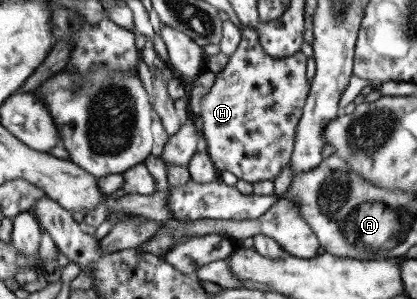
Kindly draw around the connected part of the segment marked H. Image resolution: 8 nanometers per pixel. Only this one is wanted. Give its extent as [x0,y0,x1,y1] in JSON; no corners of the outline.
[193,25,310,184]

